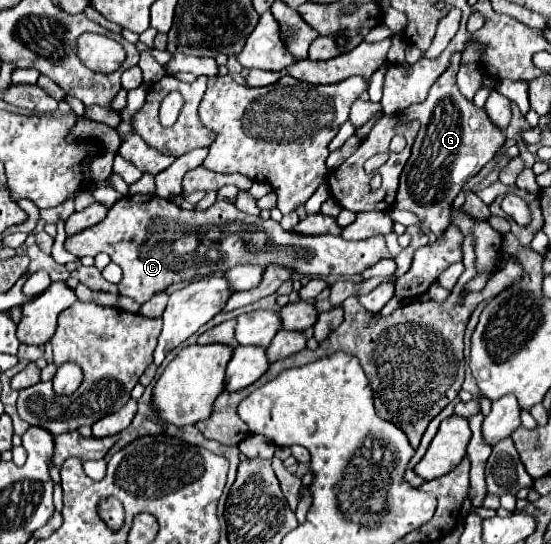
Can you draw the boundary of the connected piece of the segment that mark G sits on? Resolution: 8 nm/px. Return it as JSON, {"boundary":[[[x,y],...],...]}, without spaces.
{"boundary":[[[455,53],[443,77],[439,77],[431,87],[427,99],[423,103],[403,109],[397,115],[399,123],[419,119],[421,129],[411,147],[411,157],[401,173],[399,191],[393,207],[415,213],[435,237],[439,237],[449,227],[451,203],[463,189],[467,179],[477,175],[505,143],[505,133],[489,121],[485,109],[475,107],[473,101],[467,101],[459,93],[455,85],[459,61],[461,55]]]}

